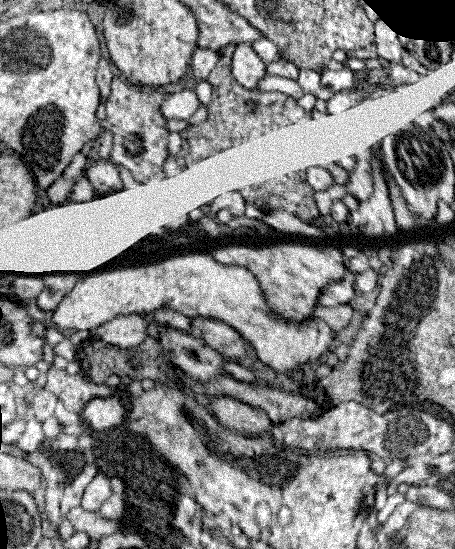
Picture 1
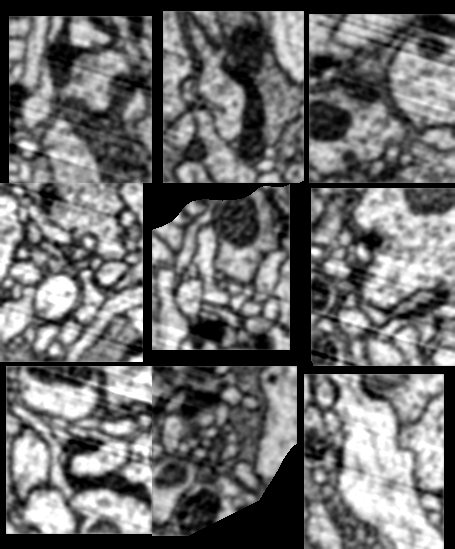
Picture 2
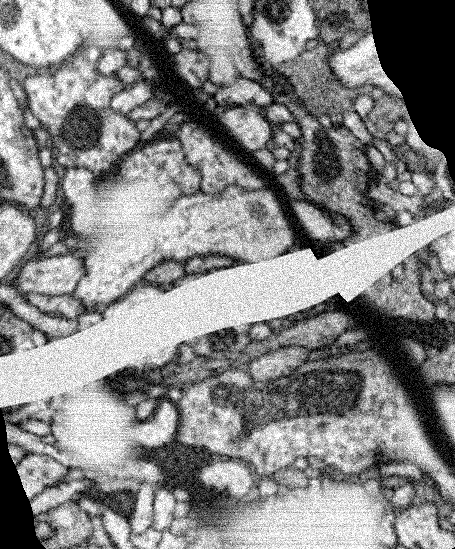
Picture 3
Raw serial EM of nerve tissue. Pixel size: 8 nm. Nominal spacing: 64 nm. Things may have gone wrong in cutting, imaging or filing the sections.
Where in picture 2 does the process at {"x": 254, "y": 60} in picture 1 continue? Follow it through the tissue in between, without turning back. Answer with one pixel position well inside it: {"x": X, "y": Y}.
{"x": 137, "y": 193}

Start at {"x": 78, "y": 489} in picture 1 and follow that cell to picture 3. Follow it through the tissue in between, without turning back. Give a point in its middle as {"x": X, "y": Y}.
{"x": 142, "y": 519}

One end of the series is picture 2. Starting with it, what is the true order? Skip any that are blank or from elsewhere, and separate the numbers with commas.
2, 3, 1

